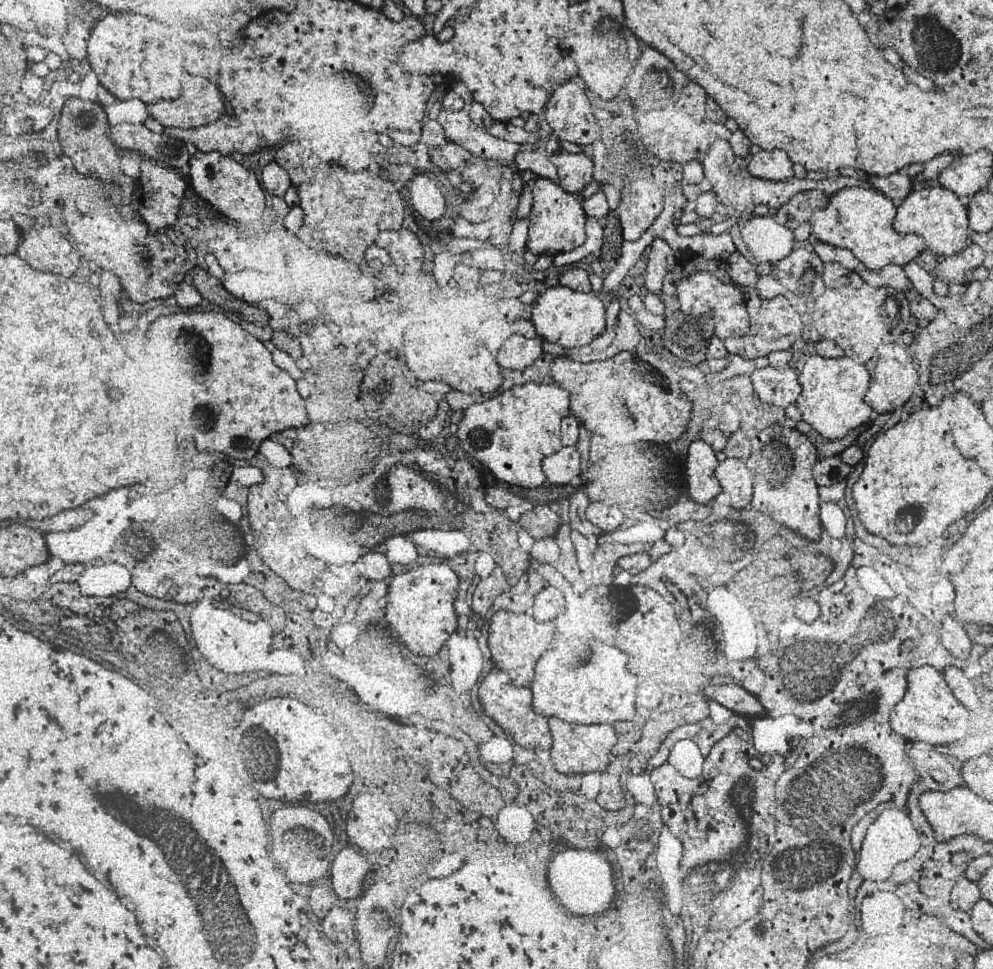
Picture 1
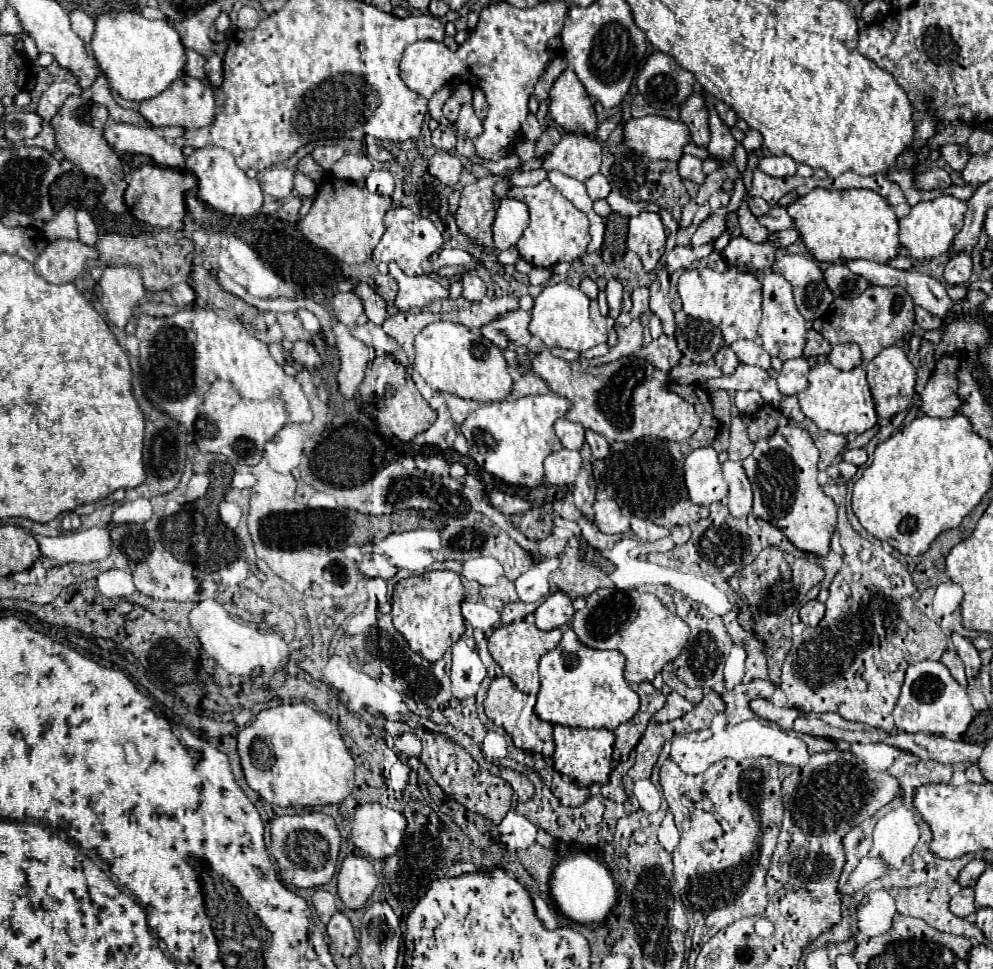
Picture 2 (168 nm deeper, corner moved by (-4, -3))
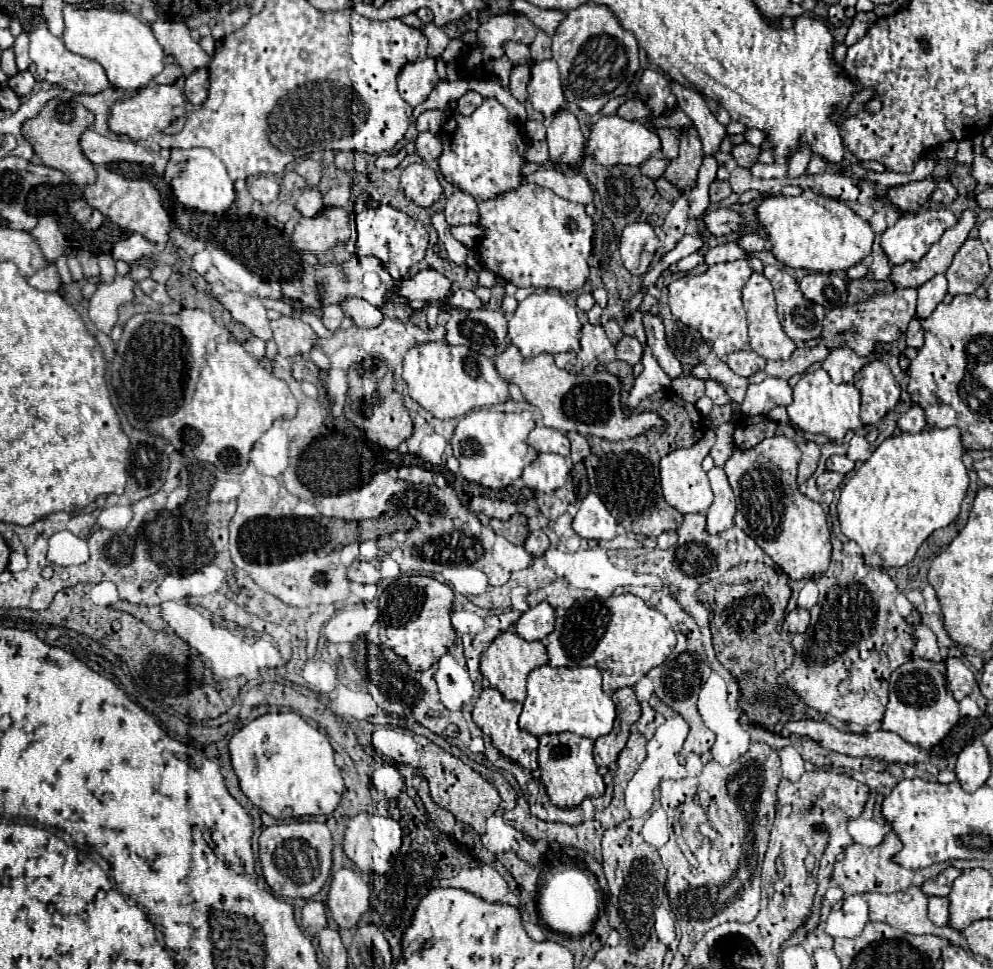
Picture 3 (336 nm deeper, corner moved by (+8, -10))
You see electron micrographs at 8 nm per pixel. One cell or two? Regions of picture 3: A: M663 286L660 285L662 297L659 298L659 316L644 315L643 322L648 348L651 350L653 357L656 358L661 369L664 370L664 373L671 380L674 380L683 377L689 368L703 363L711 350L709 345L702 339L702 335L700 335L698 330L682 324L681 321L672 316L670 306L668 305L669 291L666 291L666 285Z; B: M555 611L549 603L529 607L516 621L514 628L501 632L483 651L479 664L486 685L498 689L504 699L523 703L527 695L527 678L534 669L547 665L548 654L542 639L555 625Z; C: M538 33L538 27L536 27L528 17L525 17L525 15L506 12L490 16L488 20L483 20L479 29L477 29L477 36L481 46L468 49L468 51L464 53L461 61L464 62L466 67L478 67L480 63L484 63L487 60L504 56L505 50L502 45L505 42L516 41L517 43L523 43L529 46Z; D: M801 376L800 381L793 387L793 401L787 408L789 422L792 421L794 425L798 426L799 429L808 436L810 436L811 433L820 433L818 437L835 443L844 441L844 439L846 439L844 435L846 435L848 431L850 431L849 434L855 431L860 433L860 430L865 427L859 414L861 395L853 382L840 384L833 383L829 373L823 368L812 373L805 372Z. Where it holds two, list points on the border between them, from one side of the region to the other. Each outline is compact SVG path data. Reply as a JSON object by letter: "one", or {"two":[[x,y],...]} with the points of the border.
{"A":{"two":[[660,316],[667,345],[675,358],[686,369]]},"B":{"two":[[513,628],[525,640],[541,641]]},"C":"one","D":"one"}

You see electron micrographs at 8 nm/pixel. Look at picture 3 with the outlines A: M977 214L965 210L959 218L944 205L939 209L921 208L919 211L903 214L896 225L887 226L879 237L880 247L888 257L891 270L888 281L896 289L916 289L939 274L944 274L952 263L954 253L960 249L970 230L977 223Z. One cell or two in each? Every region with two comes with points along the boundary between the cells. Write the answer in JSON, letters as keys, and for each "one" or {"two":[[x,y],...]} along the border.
{"A":{"two":[[958,218],[955,224],[918,260],[907,260],[901,264],[891,266]]}}

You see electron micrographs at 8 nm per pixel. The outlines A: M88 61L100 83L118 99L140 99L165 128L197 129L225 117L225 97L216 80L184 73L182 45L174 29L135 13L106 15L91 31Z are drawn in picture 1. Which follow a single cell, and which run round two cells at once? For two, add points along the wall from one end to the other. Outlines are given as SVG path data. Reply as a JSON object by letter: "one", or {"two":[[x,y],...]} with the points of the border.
{"A":{"two":[[182,75],[180,79],[180,94],[176,98],[156,100],[147,106]]}}

